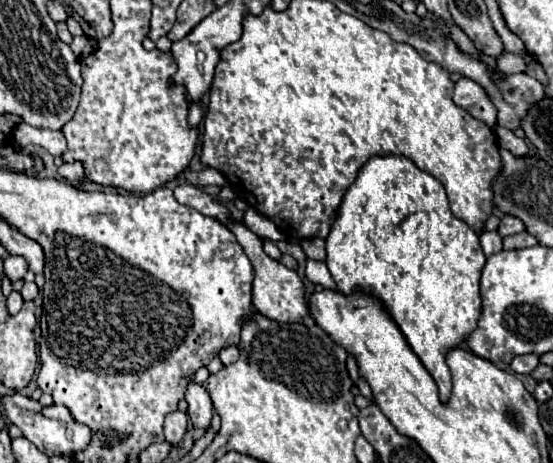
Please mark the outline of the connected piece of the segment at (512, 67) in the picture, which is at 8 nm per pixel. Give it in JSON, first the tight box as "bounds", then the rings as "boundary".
{"bounds":[497,52,525,74],"boundary":[[[503,52],[499,58],[497,58],[497,66],[503,74],[517,74],[517,72],[525,72],[525,60],[517,54],[511,54],[511,52]]]}

